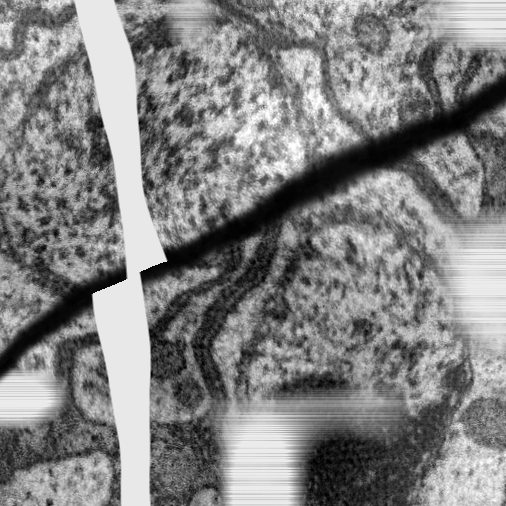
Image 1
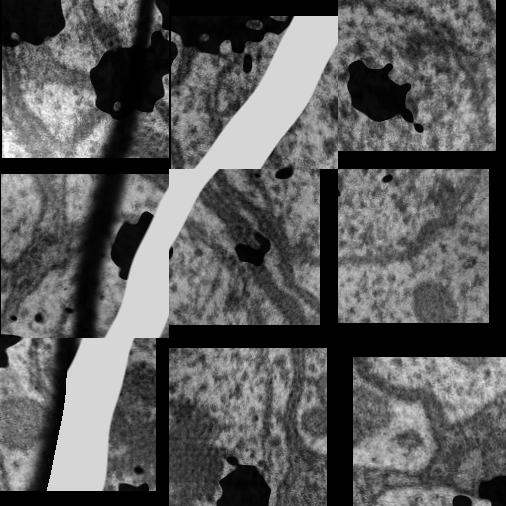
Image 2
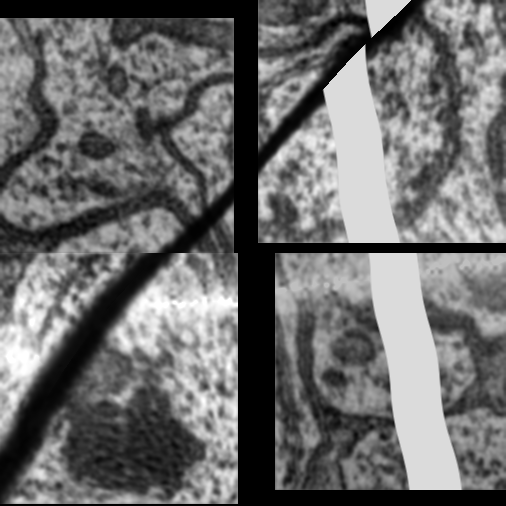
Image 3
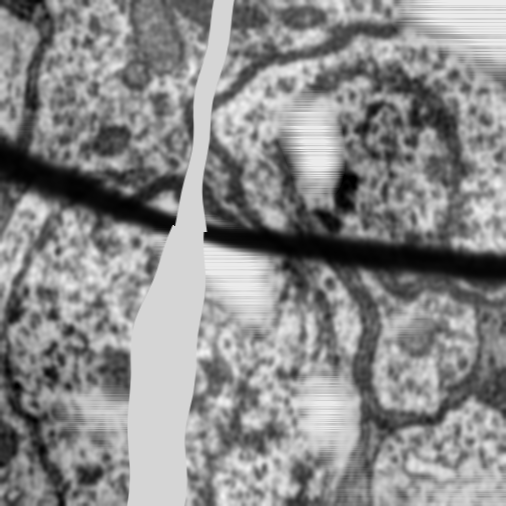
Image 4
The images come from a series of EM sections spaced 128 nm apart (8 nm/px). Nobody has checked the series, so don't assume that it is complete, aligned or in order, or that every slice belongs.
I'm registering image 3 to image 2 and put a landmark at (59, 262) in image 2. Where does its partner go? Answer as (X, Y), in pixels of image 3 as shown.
(30, 275)

